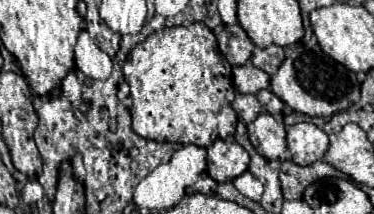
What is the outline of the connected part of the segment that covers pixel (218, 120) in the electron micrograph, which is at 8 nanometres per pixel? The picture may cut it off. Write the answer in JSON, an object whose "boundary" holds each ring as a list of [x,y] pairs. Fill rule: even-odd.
{"boundary":[[[187,23],[149,35],[127,55],[123,63],[123,75],[131,87],[133,131],[143,139],[209,147],[217,139],[229,139],[235,133],[237,115],[231,107],[231,101],[235,99],[231,65],[223,59],[217,47],[217,39],[205,23]]]}

